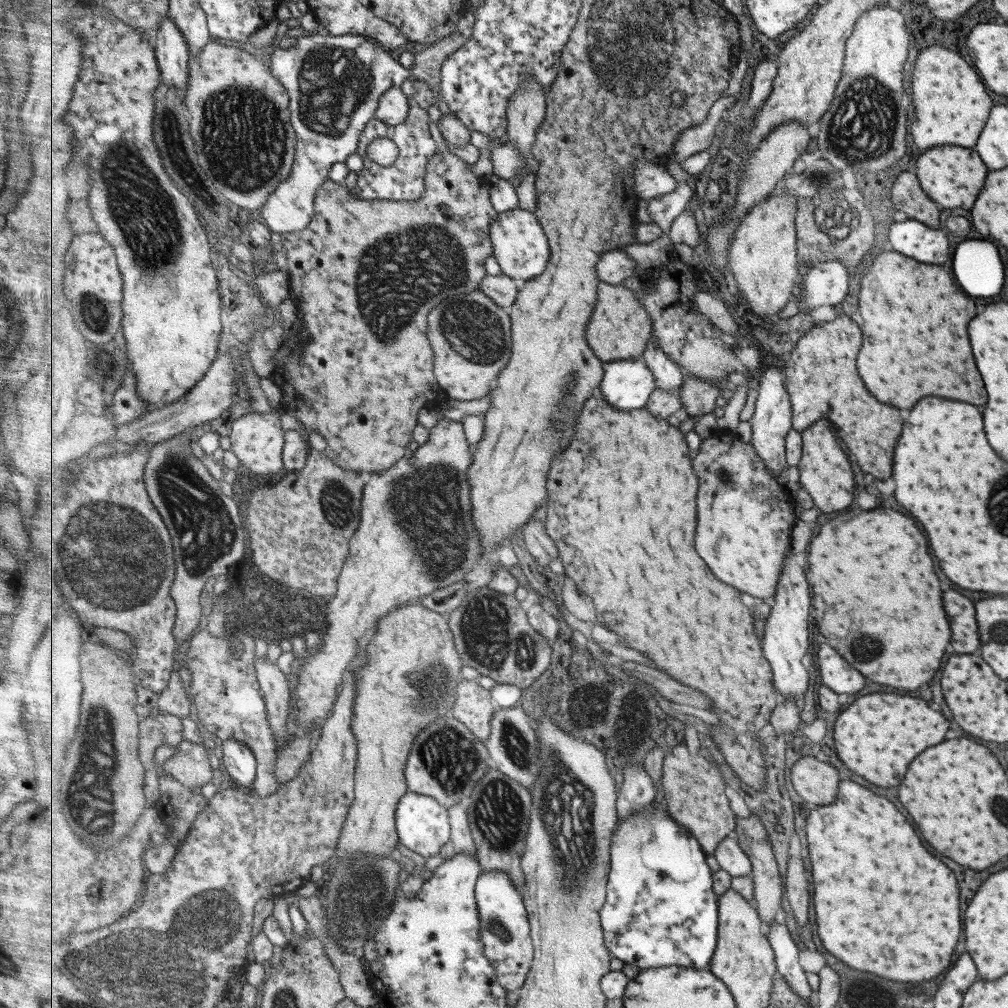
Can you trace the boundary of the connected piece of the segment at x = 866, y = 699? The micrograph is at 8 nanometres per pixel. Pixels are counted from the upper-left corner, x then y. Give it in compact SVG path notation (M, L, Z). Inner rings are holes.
M867 694L849 704L835 720L835 750L841 762L865 778L867 782L889 788L897 786L909 766L909 762L923 752L927 746L933 746L945 738L947 730L945 718L927 708L919 698L897 696L897 694Z

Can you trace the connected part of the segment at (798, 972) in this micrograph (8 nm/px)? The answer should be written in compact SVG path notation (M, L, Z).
M776 921L774 923L770 927L766 927L766 933L776 954L779 974L785 977L793 990L796 990L804 999L814 1000L814 993L809 989L805 970L799 962L801 950L795 944L795 940L789 932L789 926L787 924L777 924Z

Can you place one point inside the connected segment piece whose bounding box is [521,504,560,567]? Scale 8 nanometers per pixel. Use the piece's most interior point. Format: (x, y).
(541, 544)

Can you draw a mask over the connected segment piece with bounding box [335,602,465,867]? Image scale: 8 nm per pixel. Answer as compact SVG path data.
M410 602L407 605L401 606L397 609L392 609L391 613L379 620L378 628L374 633L374 637L368 642L369 648L367 648L367 663L365 668L359 670L359 678L357 678L357 691L355 718L353 718L352 729L356 734L358 740L358 765L356 768L356 800L353 803L351 810L349 811L347 821L344 824L343 834L340 836L340 844L336 852L337 863L335 867L339 865L339 862L350 860L352 856L358 858L359 856L389 856L393 854L393 850L397 848L397 844L400 843L400 834L398 833L396 823L396 810L400 804L400 800L409 792L408 780L406 779L406 766L410 754L412 753L412 746L416 738L421 734L421 731L431 726L431 722L437 721L443 714L453 712L453 702L458 698L457 687L461 685L462 674L465 674L465 662L462 662L459 651L456 650L456 642L454 641L454 634L448 619L449 615L439 614L429 610L427 606L419 602Z

